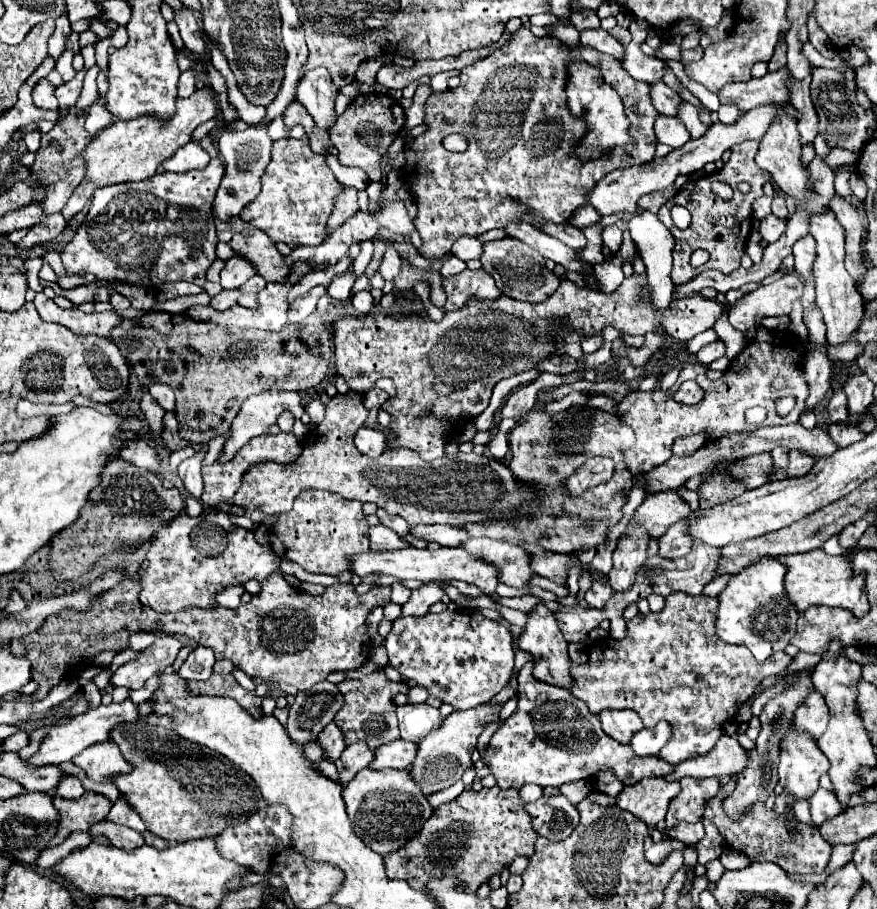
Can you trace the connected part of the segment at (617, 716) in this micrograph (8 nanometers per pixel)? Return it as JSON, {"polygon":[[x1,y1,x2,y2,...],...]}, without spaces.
{"polygon":[[602,710,598,718,602,730,608,736,614,736,614,740,618,740,620,744,628,744,630,736,634,736,638,730,644,728,642,720,638,720,638,716,630,710]]}

